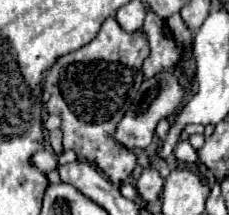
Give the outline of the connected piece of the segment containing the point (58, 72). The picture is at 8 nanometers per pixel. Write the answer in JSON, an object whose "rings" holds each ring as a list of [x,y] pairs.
{"rings":[[[108,17],[96,39],[88,45],[58,57],[46,75],[44,87],[50,89],[46,103],[48,113],[62,117],[62,145],[72,149],[78,157],[96,163],[110,181],[124,181],[136,167],[136,155],[112,141],[118,121],[128,111],[128,105],[140,89],[142,61],[148,57],[148,41],[144,33],[126,33],[114,17]]]}

